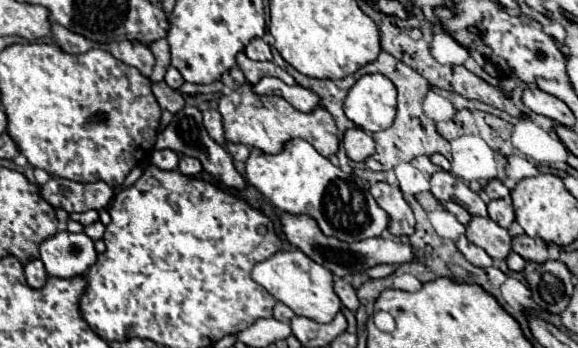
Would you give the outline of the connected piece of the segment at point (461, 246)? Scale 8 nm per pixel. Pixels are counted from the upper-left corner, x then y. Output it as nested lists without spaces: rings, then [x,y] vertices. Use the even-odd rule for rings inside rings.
[[[459,236],[457,242],[455,242],[455,246],[457,246],[457,250],[459,250],[473,266],[479,266],[479,268],[489,268],[489,266],[493,266],[491,256],[489,256],[483,248],[471,244],[465,236]]]

